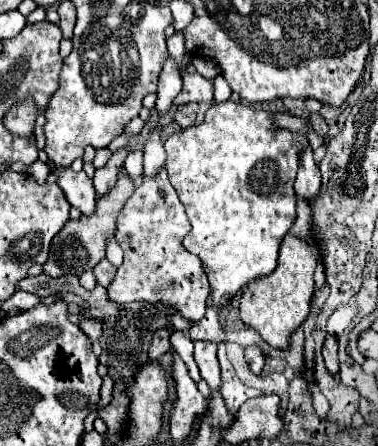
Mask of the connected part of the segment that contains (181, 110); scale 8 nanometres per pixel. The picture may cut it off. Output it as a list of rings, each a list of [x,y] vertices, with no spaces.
[[[189,102],[189,104],[181,104],[177,106],[177,112],[175,112],[175,122],[181,126],[181,128],[187,128],[187,126],[193,126],[195,124],[195,114],[197,114],[197,104],[195,102]]]

